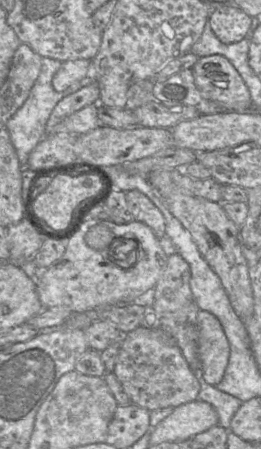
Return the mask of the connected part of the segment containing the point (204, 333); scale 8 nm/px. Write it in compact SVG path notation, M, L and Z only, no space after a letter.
M199 310L197 326L199 376L208 384L216 386L224 377L230 358L230 345L220 321L212 313Z

